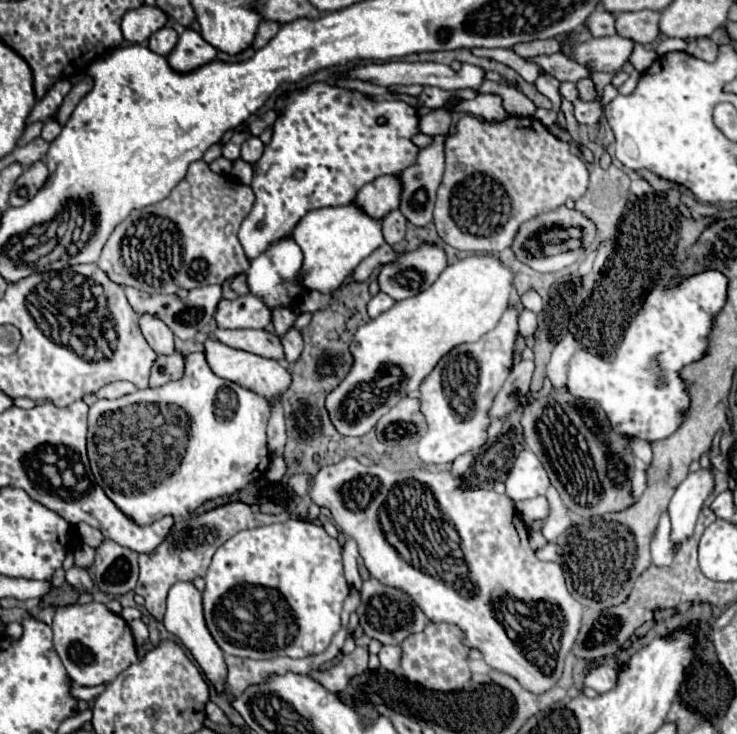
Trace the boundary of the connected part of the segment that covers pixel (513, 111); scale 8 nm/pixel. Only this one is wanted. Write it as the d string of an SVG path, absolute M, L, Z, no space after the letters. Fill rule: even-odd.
M505 86L505 92L503 94L499 92L499 96L503 98L503 108L511 116L533 116L535 114L535 104L517 88Z

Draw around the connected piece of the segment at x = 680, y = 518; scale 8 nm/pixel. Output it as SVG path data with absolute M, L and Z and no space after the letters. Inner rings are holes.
M699 470L689 474L679 488L675 490L667 514L671 520L671 542L673 542L673 550L677 552L679 546L693 534L697 516L705 504L705 500L709 498L713 490L713 474L707 470Z

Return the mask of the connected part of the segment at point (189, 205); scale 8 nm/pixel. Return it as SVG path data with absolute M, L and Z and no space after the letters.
M203 160L189 166L187 176L175 186L175 190L157 204L143 210L133 210L109 236L103 246L97 266L117 284L135 286L137 290L149 294L175 294L179 288L193 290L207 284L223 284L235 274L243 274L249 260L237 240L239 226L253 206L253 190L241 184L235 176L215 174Z

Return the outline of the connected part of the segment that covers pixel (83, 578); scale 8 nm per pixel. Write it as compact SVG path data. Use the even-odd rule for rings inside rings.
M73 566L73 568L69 568L69 570L65 572L65 578L67 578L67 582L69 582L73 588L77 588L79 592L93 592L93 582L91 582L91 578L89 578L89 574L87 574L85 568Z

